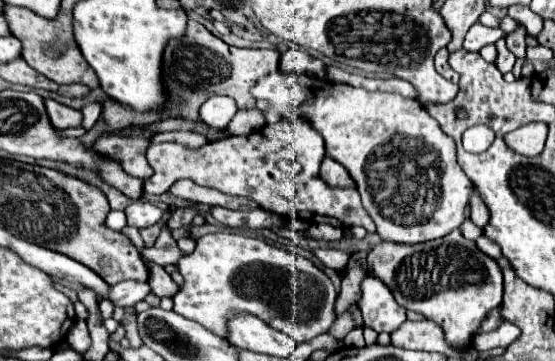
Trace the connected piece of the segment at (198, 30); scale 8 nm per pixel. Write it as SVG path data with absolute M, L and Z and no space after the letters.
M190 21L182 39L172 39L164 49L164 85L172 95L184 97L182 109L174 117L198 121L200 105L212 95L234 95L234 99L254 99L250 89L266 75L278 71L280 53L274 49L238 49L210 33L202 23Z

